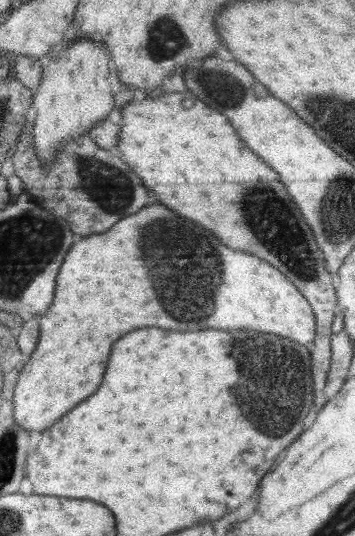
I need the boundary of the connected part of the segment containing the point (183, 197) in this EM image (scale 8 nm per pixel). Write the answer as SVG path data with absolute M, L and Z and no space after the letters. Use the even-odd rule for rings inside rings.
M159 91L159 97L131 100L121 110L121 130L117 149L122 159L143 179L163 205L171 211L199 223L215 233L227 247L253 253L277 267L312 307L317 335L313 347L313 381L315 410L327 403L324 389L330 366L330 341L333 319L338 311L336 285L323 263L311 229L303 221L299 209L279 183L279 175L271 171L253 151L237 137L231 123L209 109L205 102L193 97L191 91ZM267 221L267 225L265 225ZM267 227L267 229L265 229Z

